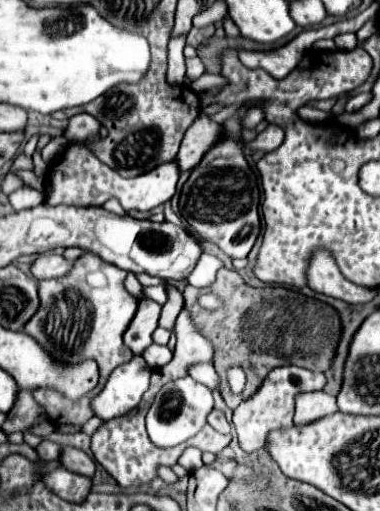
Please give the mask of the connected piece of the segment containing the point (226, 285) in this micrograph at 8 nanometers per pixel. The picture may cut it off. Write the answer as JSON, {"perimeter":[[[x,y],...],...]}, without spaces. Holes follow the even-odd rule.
{"perimeter":[[[220,269],[208,291],[224,301],[220,309],[202,309],[196,303],[200,289],[192,285],[186,285],[182,293],[184,307],[190,311],[196,329],[210,337],[216,349],[212,363],[220,377],[220,393],[230,409],[256,393],[274,367],[296,365],[310,371],[330,369],[340,339],[340,317],[330,305],[284,287],[250,287],[234,269]],[[232,365],[240,365],[246,371],[246,389],[240,395],[222,389],[226,387],[226,369]]]}

